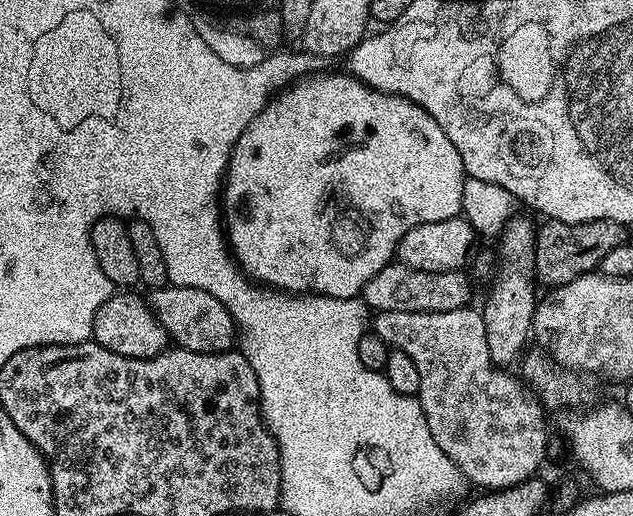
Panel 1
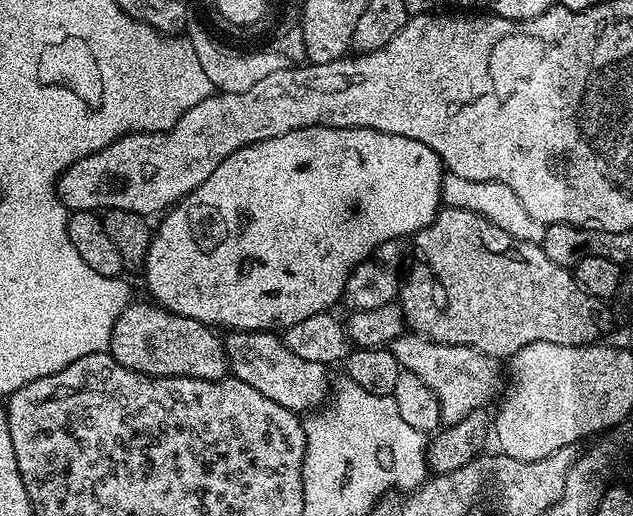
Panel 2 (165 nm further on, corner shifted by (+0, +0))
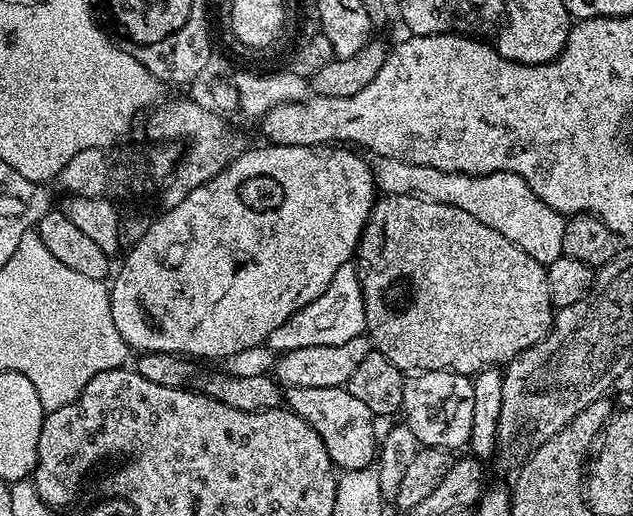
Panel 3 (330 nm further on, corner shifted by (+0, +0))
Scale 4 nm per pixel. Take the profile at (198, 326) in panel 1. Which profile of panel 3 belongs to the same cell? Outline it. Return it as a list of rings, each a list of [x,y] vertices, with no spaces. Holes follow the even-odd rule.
[[[314,386],[313,388],[289,388],[286,392],[286,407],[298,418],[302,418],[322,438],[326,446],[326,454],[330,454],[333,465],[344,472],[353,472],[359,468],[369,467],[378,456],[378,432],[376,436],[377,421],[372,415],[370,406],[364,405],[354,394],[348,392],[347,387]]]

